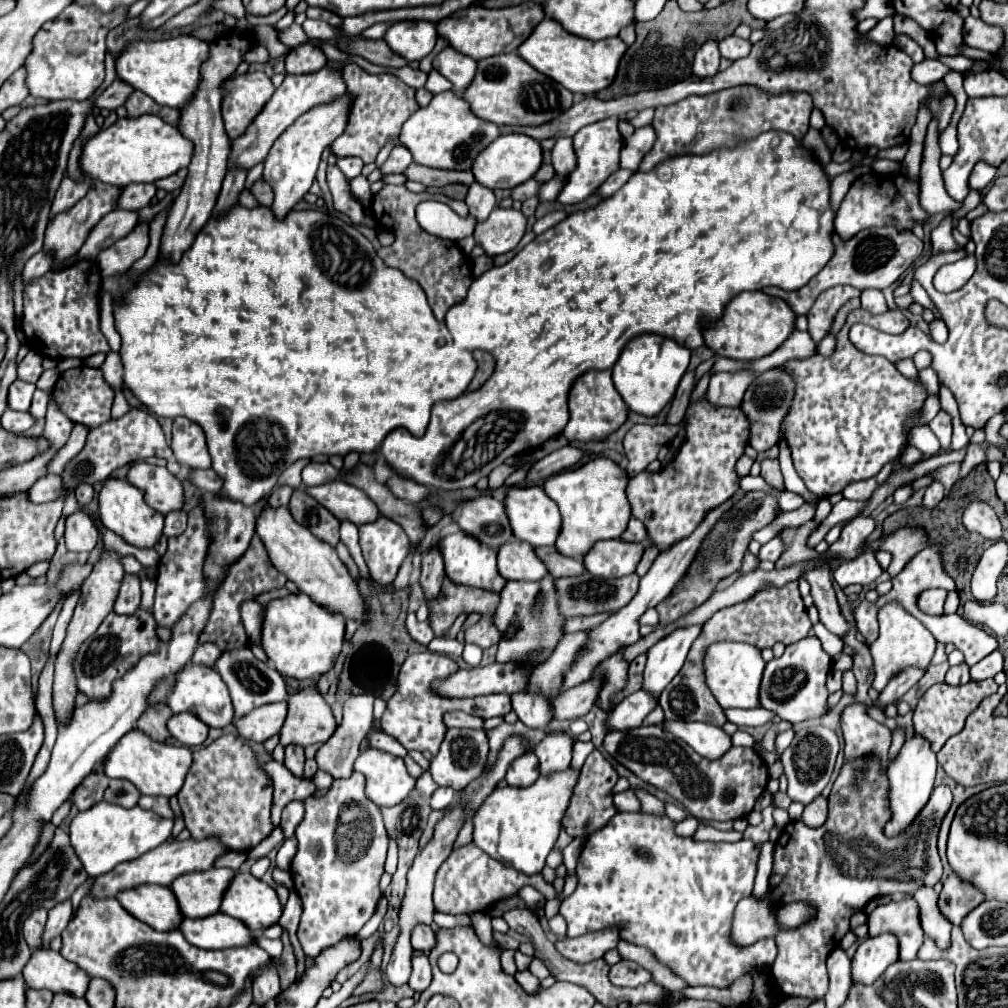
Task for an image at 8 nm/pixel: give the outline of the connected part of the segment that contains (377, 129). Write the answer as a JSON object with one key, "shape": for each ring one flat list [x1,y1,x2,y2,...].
{"shape":[[354,63,344,67,344,81,348,85,348,91,356,99,354,99,354,105,352,105,352,111,348,117,348,127,332,143,332,153,336,157,354,155,354,157,360,157,364,163,374,163,378,151,386,145,386,141,388,139,398,141,404,121,420,109,420,105,416,101,416,89,408,87,394,73,370,75]]}

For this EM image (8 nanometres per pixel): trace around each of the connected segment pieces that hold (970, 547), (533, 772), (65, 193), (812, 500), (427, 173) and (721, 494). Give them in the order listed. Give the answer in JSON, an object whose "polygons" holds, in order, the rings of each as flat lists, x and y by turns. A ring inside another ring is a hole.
{"polygons":[[[982,463,982,465,974,467,966,477,962,477,960,481,956,481,954,483,954,489,950,491,950,495,944,497,944,501,938,507,934,507,934,509,922,509,922,507,906,507,906,509,900,509,900,511,896,511,894,515,890,515,884,521,884,531,882,533,884,535,894,533,900,527,916,527,916,529,922,529,928,535,928,546,935,544,940,546,944,570,955,581,956,589,962,591,964,589,962,585,966,585,964,583,964,575,973,574,982,553,993,544,993,541,986,540,980,534,970,533,966,530,964,525,962,525,961,519,964,508,974,501,974,497,990,503,992,507,996,507,992,503,992,495,994,493,996,493,994,479,990,477,990,473,986,469,986,463],[960,555,966,555,968,560,971,559,971,562,968,562,966,571,960,571,956,565]],[[534,753,516,757,508,771,506,771,506,783,512,787,530,787,538,779,538,759]],[[64,177,60,187,58,187,58,193,56,193,54,201,52,201,50,219,56,217,58,213,68,211,70,207,74,207,88,193,88,185,90,185,90,179,86,179,84,183,74,183,70,177]],[[779,439,779,463,784,479,784,486,789,491,801,495,806,503,816,507,820,498,811,493,805,486,802,479,798,476,793,466,790,449,784,439]],[[410,163,406,169,404,169,404,175,406,179,414,179,422,185,434,185,434,187,444,187,448,183,464,183,464,185,470,185,470,181,474,181,474,175,470,171,466,173,458,173,458,171,440,171,440,169,426,169,422,165,414,165]],[[706,399,690,405,686,411,686,439,676,459,656,473,642,471,628,483,628,501,632,515,648,529,648,539,660,549,688,537,702,521,704,513,722,505,738,489,734,465,748,443,748,419,740,407,712,407]]]}

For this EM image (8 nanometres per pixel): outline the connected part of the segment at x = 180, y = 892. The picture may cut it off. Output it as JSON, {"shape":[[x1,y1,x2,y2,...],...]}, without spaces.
{"shape":[[208,869,208,871,196,871,196,873,188,873,184,877,178,877,172,883,172,891,178,899,178,905,182,909,184,917,210,917,214,913,220,911,222,905,222,893,230,887,230,879,234,877,232,869]]}

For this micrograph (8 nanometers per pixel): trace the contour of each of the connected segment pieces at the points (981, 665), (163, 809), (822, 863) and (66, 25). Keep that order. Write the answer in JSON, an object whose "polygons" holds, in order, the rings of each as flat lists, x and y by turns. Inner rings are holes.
{"polygons":[[[996,649,994,653,986,655,982,661,978,661,976,665,970,667,970,677,974,681,980,681,980,679,988,679,988,677,994,677,998,671,1002,671,1002,653]],[[140,797,138,807,150,809,150,811,158,813,160,817,174,817,172,815,172,809,168,805,168,799,164,799,164,797]],[[868,757,868,759,844,763,830,793,830,815,826,823,820,827,808,827,802,821,790,821,782,829,774,847,774,863,772,863,772,875,768,879,768,893,764,895,764,899,750,895,738,903,734,913,734,923,732,923,734,941,738,941,738,945,750,945,758,939,772,937,778,945,778,957,772,969,774,987,778,987,778,991,782,991,786,997,808,997,812,1001,824,999,824,995,828,993,826,957,840,945,840,939,850,931,852,913,862,911,866,903,876,897,892,895,896,891,914,893,920,885,934,885,940,879,942,863,936,851,936,835,950,803,952,803,950,789,934,787,928,805,910,825,910,829,906,829,900,837,888,839,884,835,884,825,890,819,888,779,880,771,878,759],[798,901,808,903,814,909,814,915,810,915,798,927,784,929,778,923,778,911,784,905,798,903]],[[72,3,54,21,42,25,34,37,34,49,24,63,26,87,30,95,46,101,88,99,104,81,106,35,112,27,124,23,126,11,128,9,98,13,94,9,82,9]]]}

